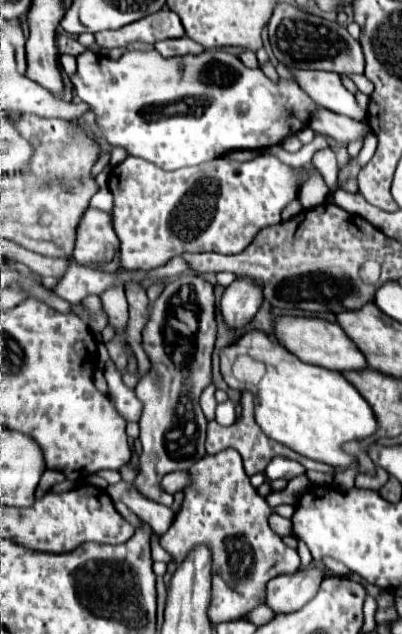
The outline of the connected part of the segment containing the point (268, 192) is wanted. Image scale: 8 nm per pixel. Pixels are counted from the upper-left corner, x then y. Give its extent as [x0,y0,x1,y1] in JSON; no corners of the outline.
[110,154,300,270]

